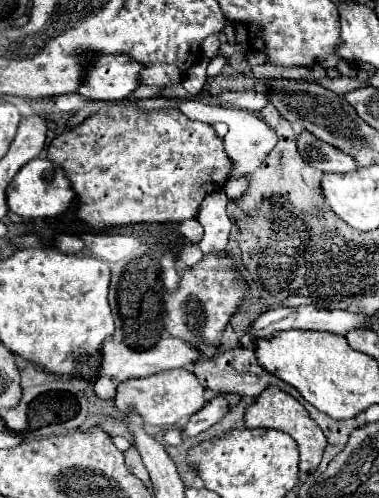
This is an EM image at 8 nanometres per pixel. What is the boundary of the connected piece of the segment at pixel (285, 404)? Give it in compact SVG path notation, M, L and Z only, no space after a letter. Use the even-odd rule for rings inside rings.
M266 387L266 391L262 391L260 397L256 397L254 403L246 409L244 421L246 427L268 427L268 429L278 429L288 433L290 437L294 437L300 449L300 471L314 471L318 467L326 447L326 437L318 427L318 423L310 419L306 409L292 395L280 391L278 387Z

